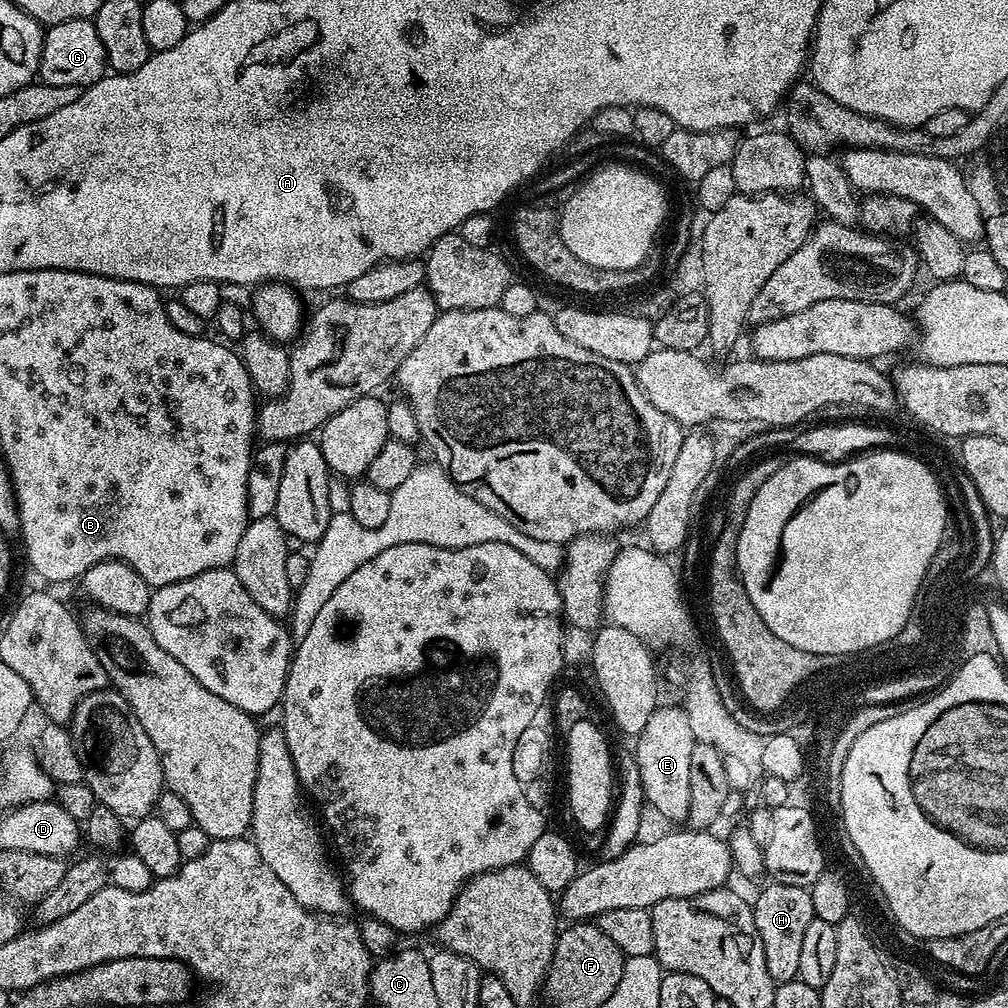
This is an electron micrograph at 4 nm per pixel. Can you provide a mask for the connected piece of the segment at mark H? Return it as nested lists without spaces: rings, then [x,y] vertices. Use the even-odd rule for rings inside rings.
[[[769,882],[752,904],[754,926],[762,938],[762,954],[766,954],[766,970],[775,984],[785,984],[798,977],[798,965],[806,926],[816,919],[812,893],[807,887]]]

